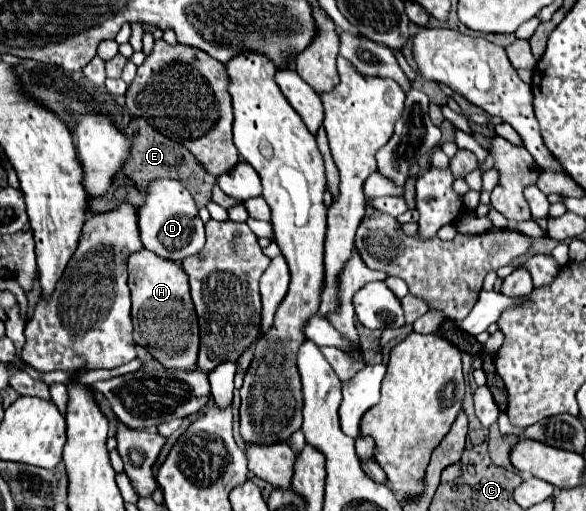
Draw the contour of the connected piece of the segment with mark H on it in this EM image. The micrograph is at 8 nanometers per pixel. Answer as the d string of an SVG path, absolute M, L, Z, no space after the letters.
M144 248L128 258L128 286L132 292L136 344L146 348L168 370L194 368L200 348L200 326L190 298L188 274L182 272L180 264L164 260Z

